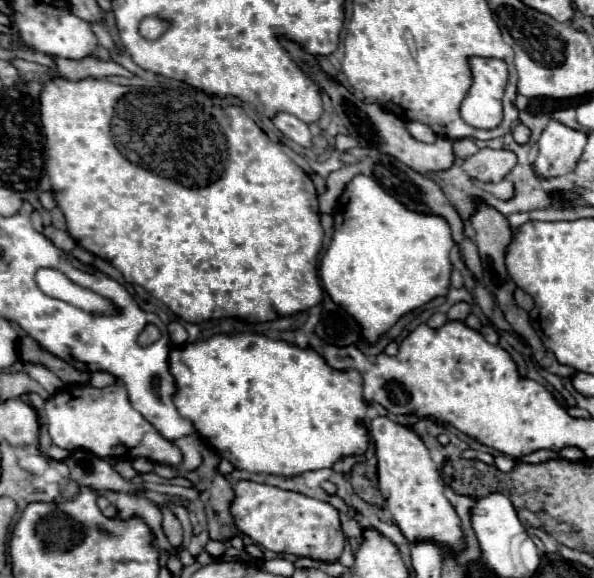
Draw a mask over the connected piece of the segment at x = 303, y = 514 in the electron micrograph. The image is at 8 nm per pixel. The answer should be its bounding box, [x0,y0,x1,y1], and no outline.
[231,480,345,560]

